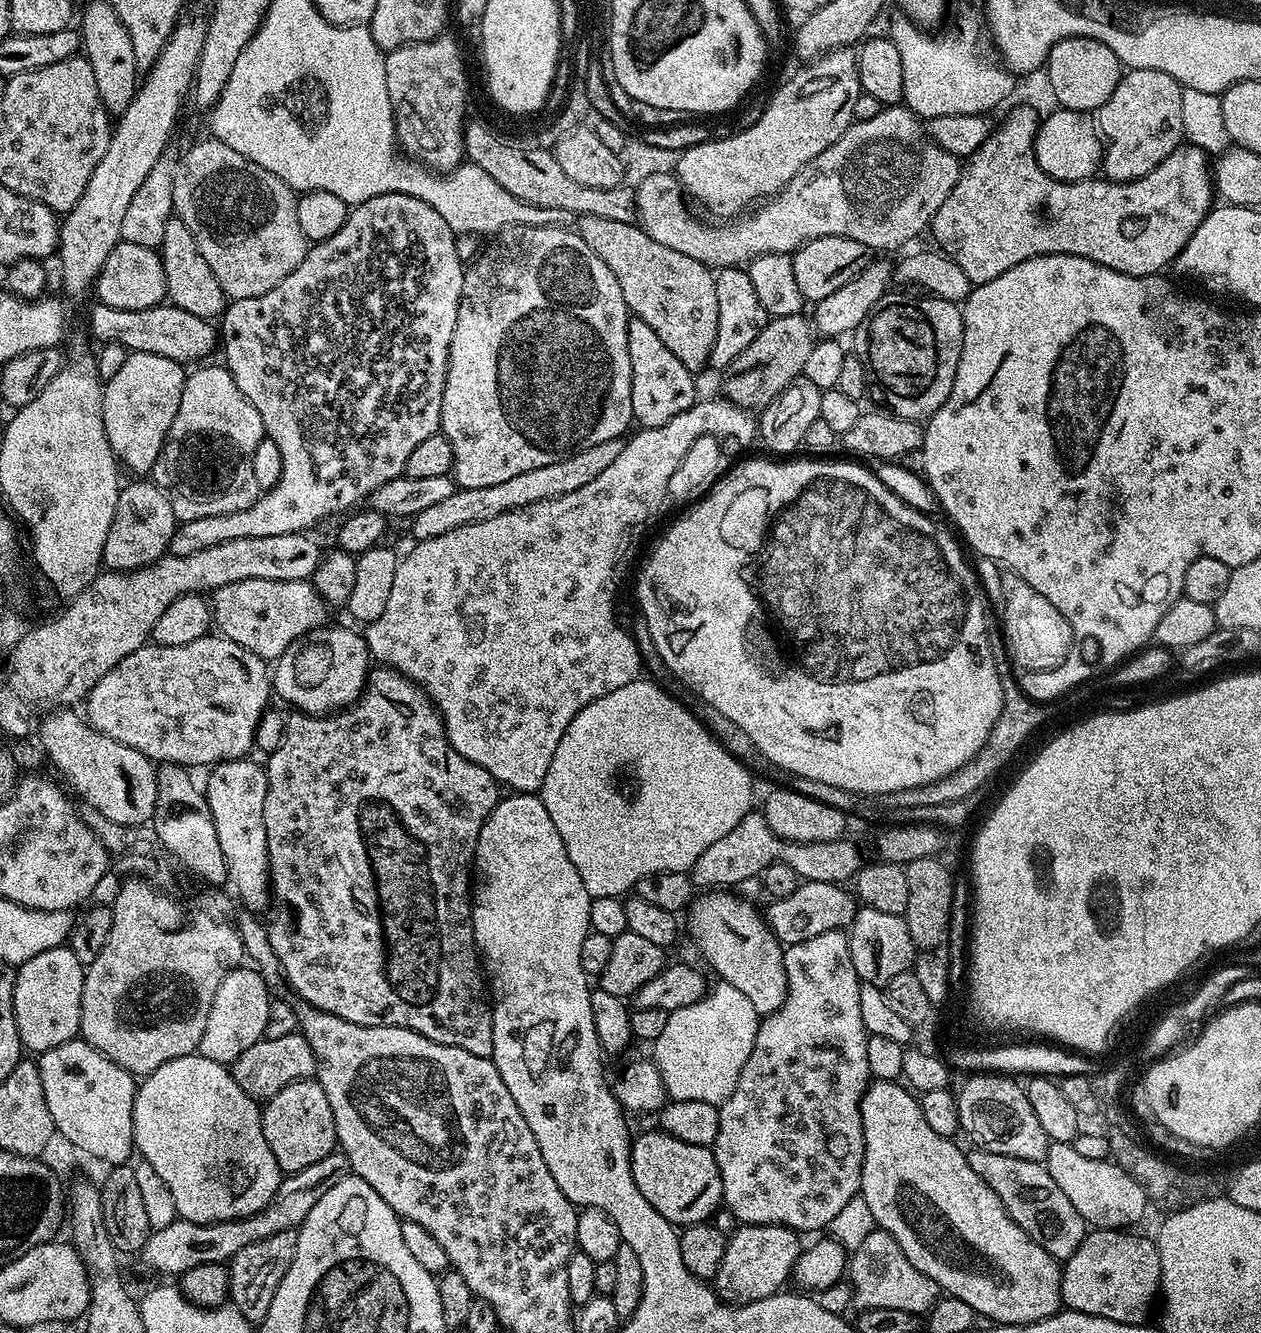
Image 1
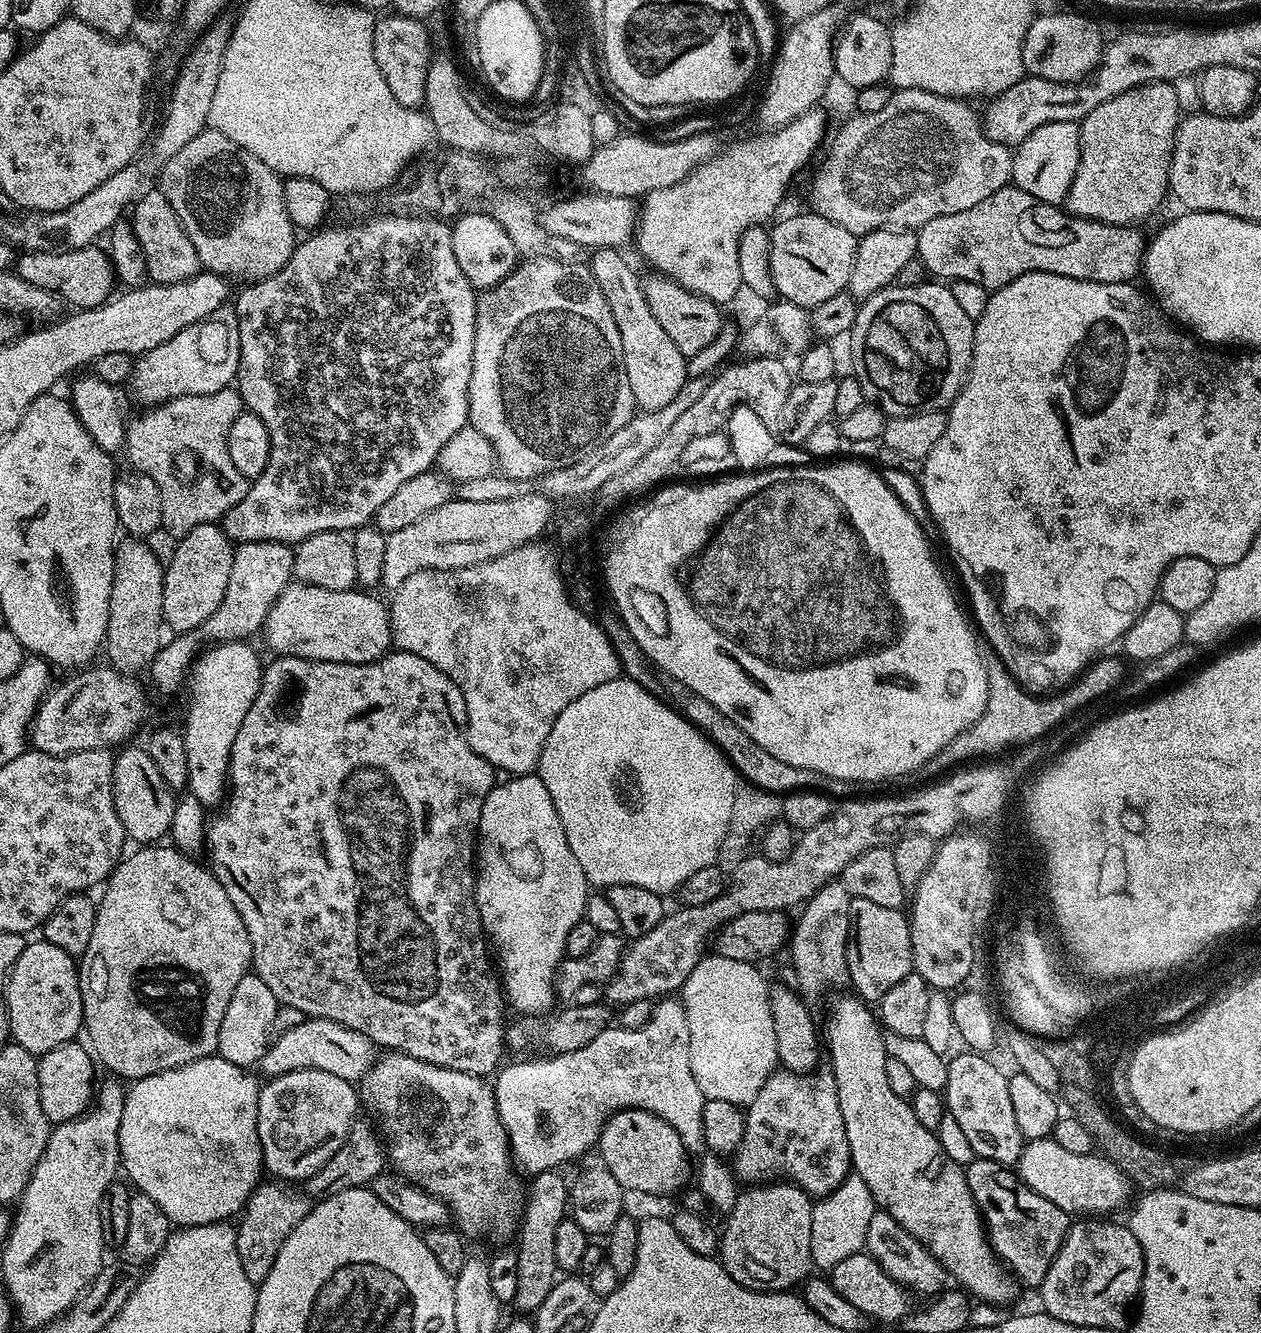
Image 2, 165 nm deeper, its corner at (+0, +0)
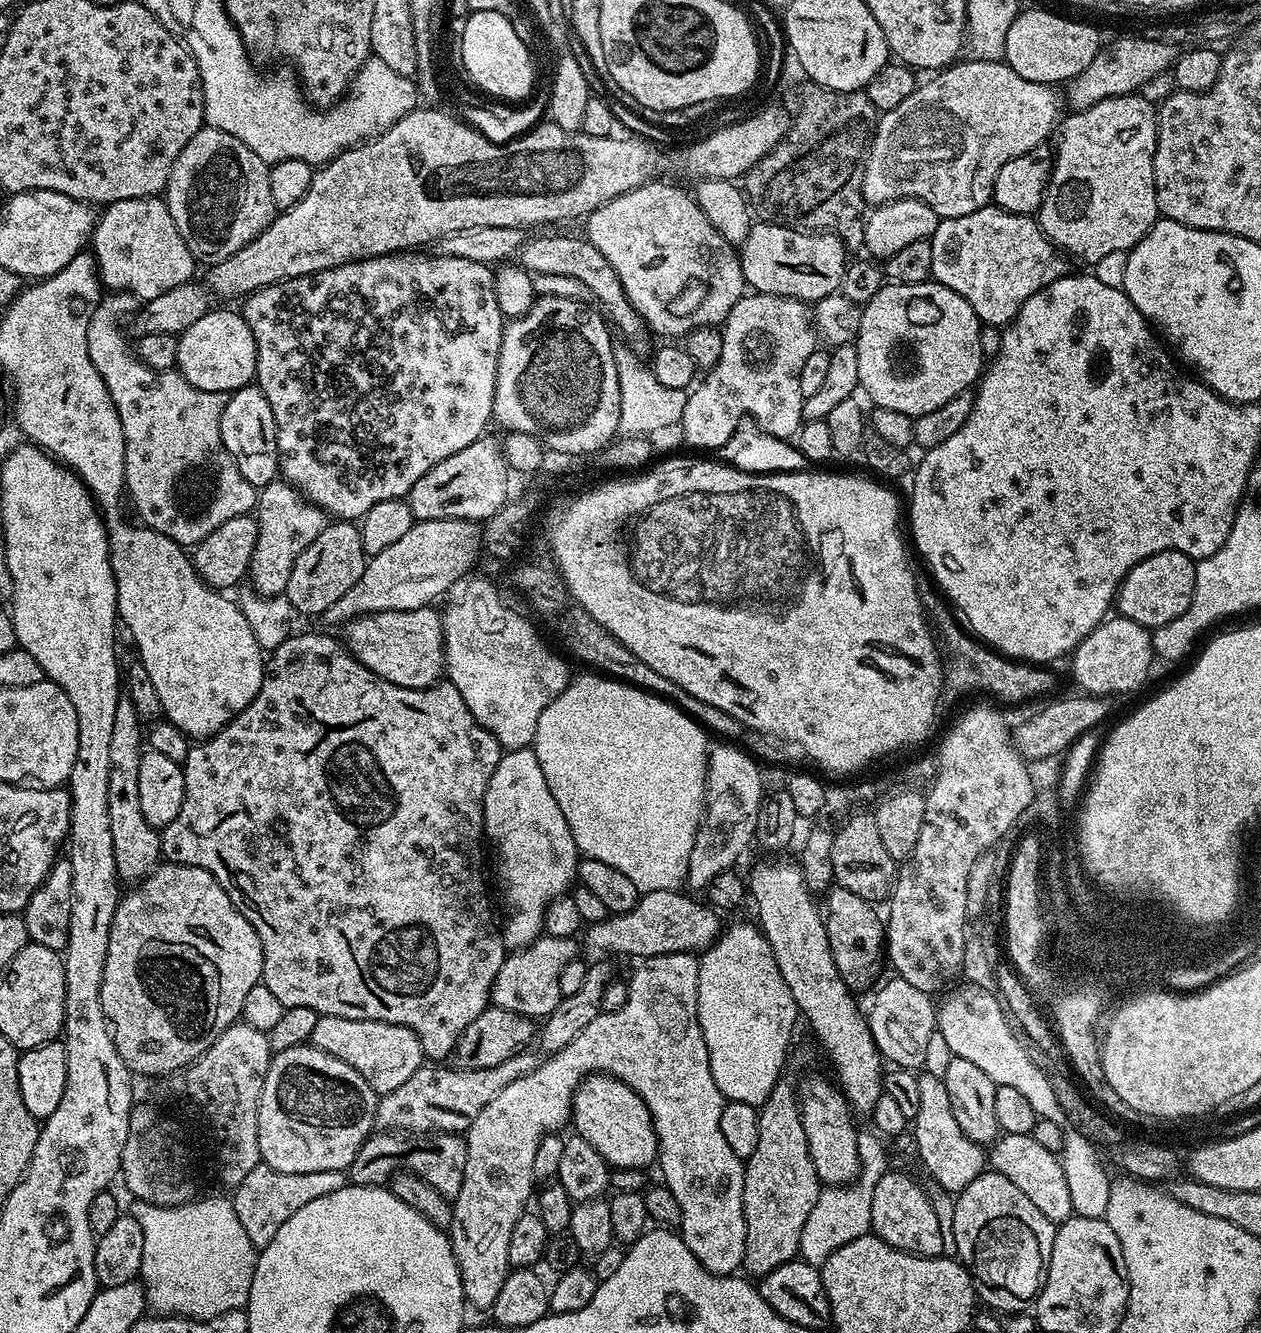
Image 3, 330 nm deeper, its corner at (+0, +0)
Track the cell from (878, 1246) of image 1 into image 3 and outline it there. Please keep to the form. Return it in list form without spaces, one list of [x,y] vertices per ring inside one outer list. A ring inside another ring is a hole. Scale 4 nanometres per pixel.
[[[895,1170],[886,1171],[878,1184],[874,1186],[873,1197],[870,1205],[870,1218],[872,1219],[871,1231],[878,1238],[882,1238],[890,1246],[894,1246],[903,1252],[909,1252],[915,1256],[942,1256],[946,1249],[946,1228],[940,1225],[940,1216],[932,1205],[930,1197],[924,1193],[924,1188],[912,1176]]]

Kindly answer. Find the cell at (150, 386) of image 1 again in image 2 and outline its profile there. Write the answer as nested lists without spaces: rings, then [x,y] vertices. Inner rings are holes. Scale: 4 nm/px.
[[[231,307],[219,308],[209,319],[194,322],[194,326],[186,326],[186,330],[178,330],[170,342],[162,346],[154,346],[154,350],[145,352],[135,361],[132,369],[130,389],[144,406],[163,404],[166,400],[194,396],[205,392],[217,392],[229,387],[236,380],[236,372],[240,369],[240,331],[238,318]]]

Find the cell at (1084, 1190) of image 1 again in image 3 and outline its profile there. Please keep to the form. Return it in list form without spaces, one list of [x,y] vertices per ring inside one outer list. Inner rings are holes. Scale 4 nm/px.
[[[1003,1133],[988,1152],[988,1162],[993,1171],[1003,1174],[1028,1198],[1046,1218],[1055,1224],[1064,1223],[1073,1215],[1070,1191],[1059,1157],[1043,1149],[1032,1136]]]

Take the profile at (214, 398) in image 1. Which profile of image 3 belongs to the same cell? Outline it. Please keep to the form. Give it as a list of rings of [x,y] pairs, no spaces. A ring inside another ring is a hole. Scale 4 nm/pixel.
[[[98,310],[88,320],[88,353],[90,354],[90,362],[94,362],[102,382],[106,382],[106,390],[110,390],[110,398],[118,410],[118,418],[122,422],[122,434],[126,442],[126,470],[124,471],[126,492],[130,500],[132,496],[132,504],[136,507],[137,514],[144,519],[141,521],[147,527],[152,528],[156,532],[166,534],[170,539],[177,540],[179,544],[195,546],[201,540],[205,540],[211,532],[224,522],[229,522],[232,518],[238,518],[239,516],[247,516],[255,509],[258,490],[253,484],[246,482],[246,478],[242,478],[242,470],[238,470],[234,458],[230,458],[230,454],[222,442],[220,423],[222,422],[222,410],[228,401],[228,396],[225,393],[198,390],[198,386],[190,386],[190,382],[186,382],[186,378],[180,375],[179,371],[159,372],[150,366],[146,366],[140,361],[139,356],[136,354],[136,349],[130,343],[130,340],[128,344],[127,338],[112,325],[111,314],[104,312],[104,310]]]

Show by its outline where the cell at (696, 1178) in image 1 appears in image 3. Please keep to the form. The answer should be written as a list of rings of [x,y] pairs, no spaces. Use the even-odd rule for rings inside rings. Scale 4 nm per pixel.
[[[603,1074],[585,1076],[572,1099],[570,1124],[576,1127],[573,1128],[575,1135],[594,1146],[613,1169],[644,1168],[655,1160],[657,1163],[656,1131],[650,1110],[634,1094],[631,1084],[623,1084],[618,1078]]]

